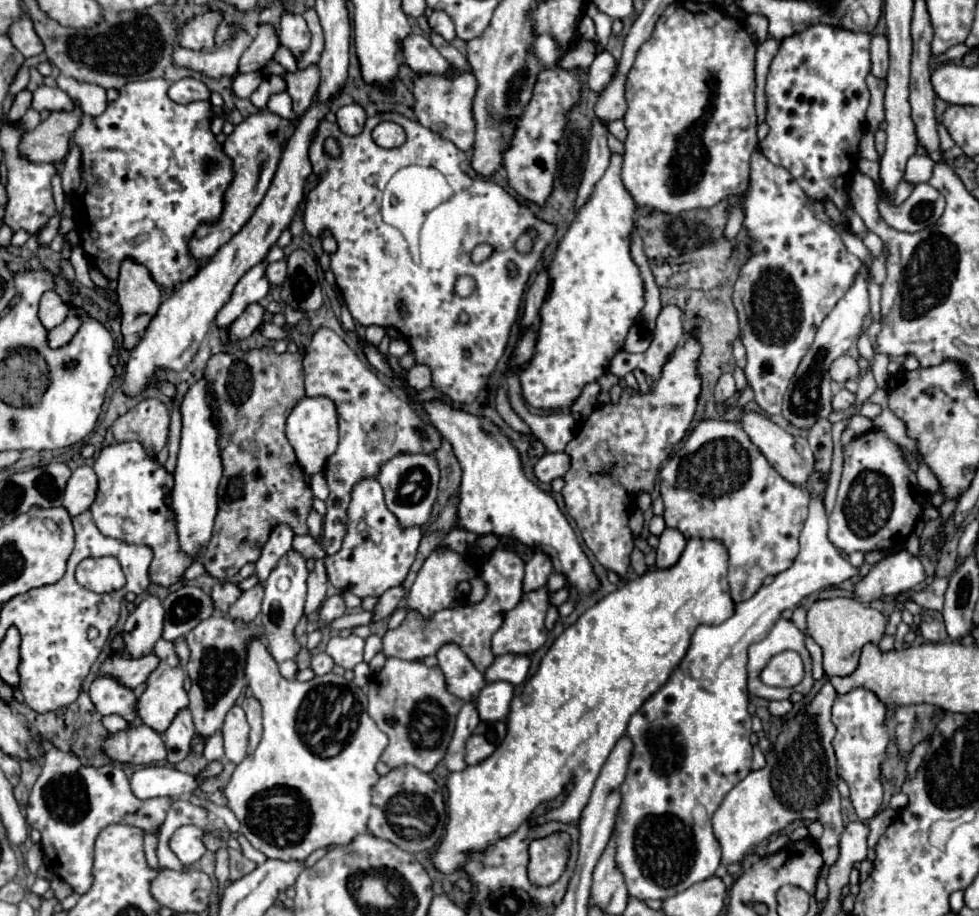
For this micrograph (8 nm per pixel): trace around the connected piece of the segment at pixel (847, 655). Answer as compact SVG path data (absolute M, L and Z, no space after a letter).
M849 597L815 601L807 611L807 633L823 649L823 671L827 677L845 677L857 669L861 649L867 643L877 645L885 635L887 619L877 609Z

